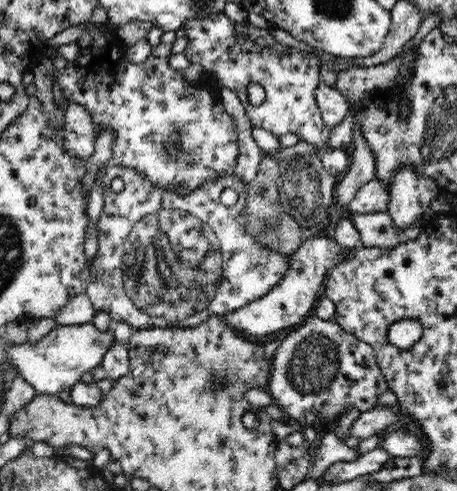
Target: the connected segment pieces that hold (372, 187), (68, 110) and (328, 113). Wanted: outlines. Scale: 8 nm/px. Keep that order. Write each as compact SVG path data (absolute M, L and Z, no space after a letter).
M372 179L358 189L347 208L350 214L386 213L390 196L391 188L388 185Z
M62 98L65 114L65 128L63 132L64 150L84 160L94 154L94 129L95 124L91 116L79 104L72 104Z
M324 81L317 84L315 97L324 124L331 130L345 117L349 110L349 104L338 89L327 85Z

